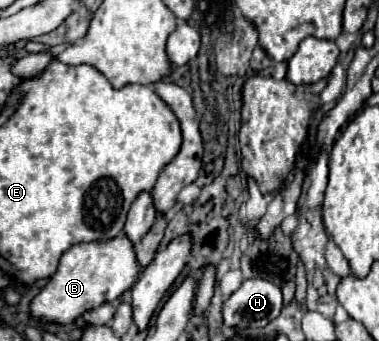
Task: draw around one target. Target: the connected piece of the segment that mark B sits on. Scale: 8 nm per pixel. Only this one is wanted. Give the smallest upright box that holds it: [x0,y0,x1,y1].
[32,233,140,323]

